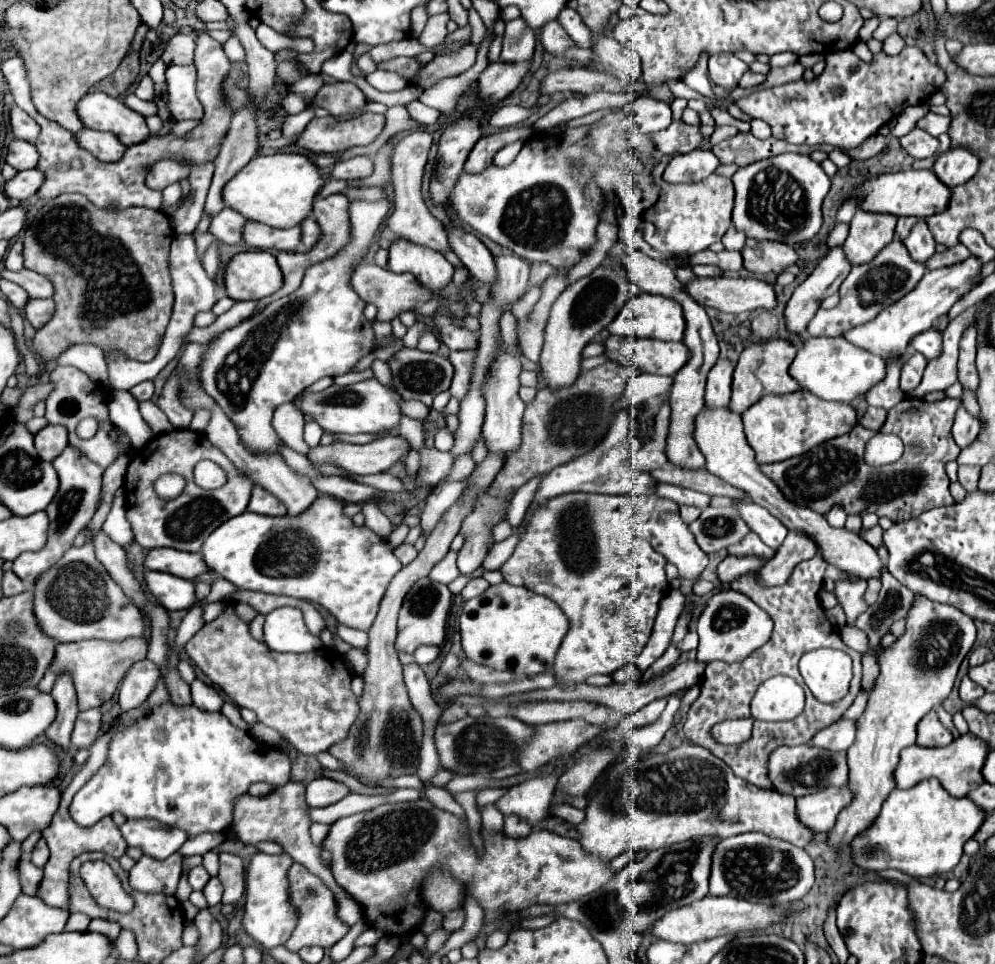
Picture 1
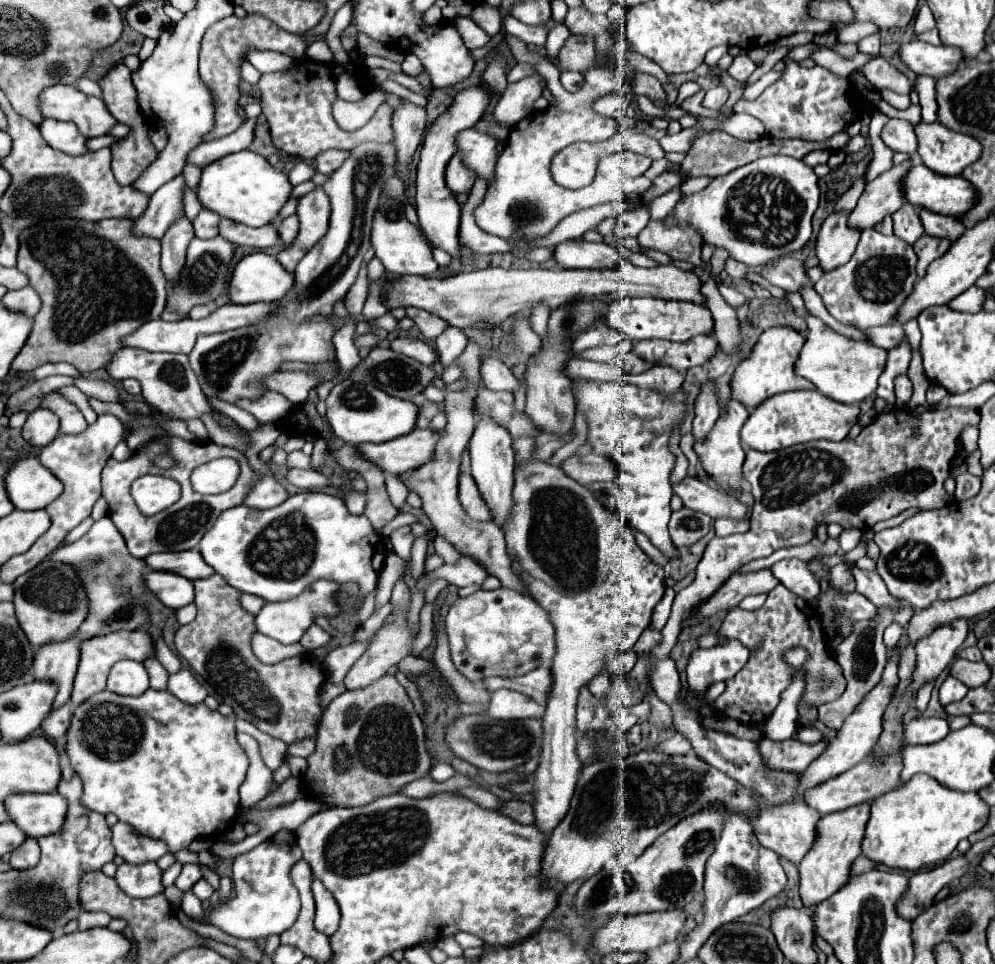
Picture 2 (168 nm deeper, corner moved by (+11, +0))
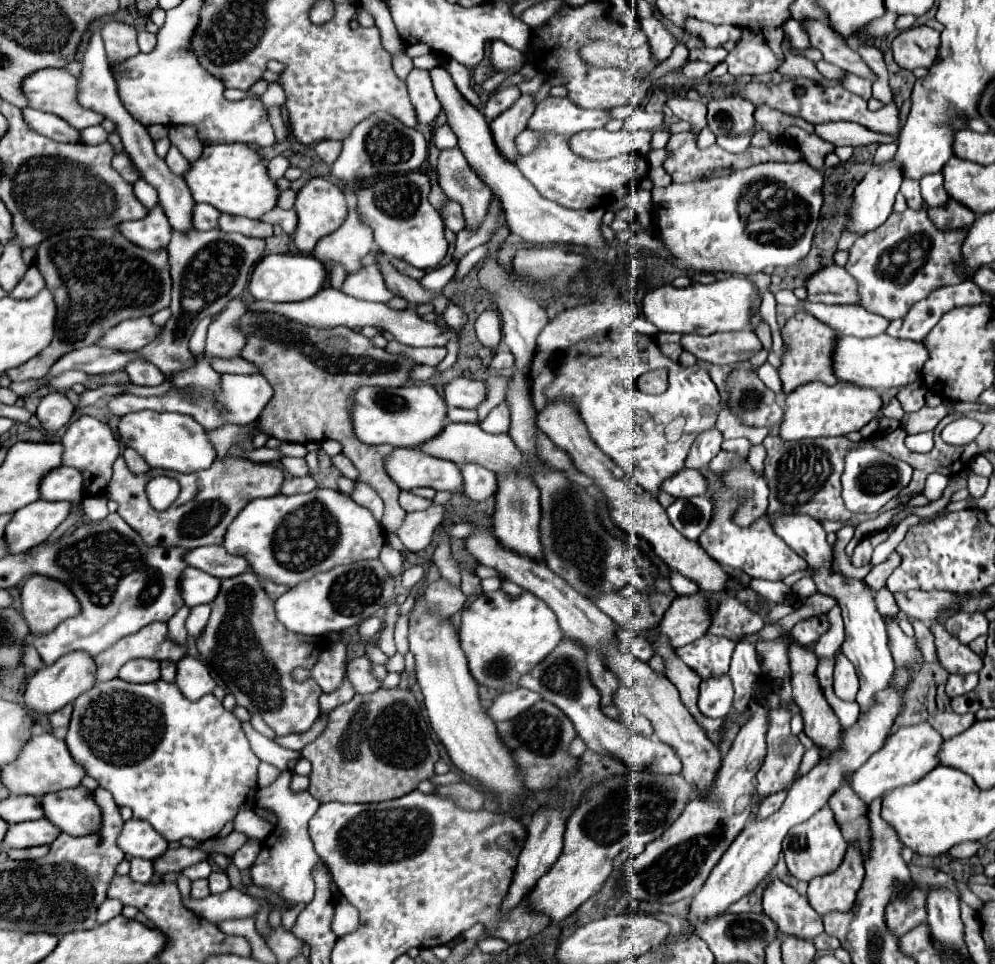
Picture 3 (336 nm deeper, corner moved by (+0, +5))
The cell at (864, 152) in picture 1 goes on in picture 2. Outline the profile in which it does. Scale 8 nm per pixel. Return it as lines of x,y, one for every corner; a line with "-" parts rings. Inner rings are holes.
715,131
715,133
709,133
709,135
703,135
701,139
697,139
693,143
693,147
687,151
687,157
685,161
681,163
681,171
687,173
689,177
699,177
699,175
709,175
709,177
719,177
719,175
727,175
729,171
737,169
737,167
743,167
763,155
775,155
775,153
783,153
783,155
789,155
789,157
797,157
797,159
803,159
809,151
813,149
829,149
829,151
839,151
843,147
847,147
847,143
851,141
849,133
839,133
823,143
807,143
807,141
775,141
775,137
761,137
757,141
743,141
743,139
737,139
737,137
731,137
729,133
725,131

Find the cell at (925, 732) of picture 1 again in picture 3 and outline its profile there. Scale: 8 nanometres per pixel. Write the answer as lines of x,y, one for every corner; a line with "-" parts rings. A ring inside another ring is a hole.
942,712
942,714
936,714
936,716
932,716
930,720
928,720
938,732
942,732
942,738
944,740
948,740
948,738
952,738
952,736
956,736
956,734
962,734
964,730
968,730
974,722
976,722
976,718
974,718
974,714
956,714
956,712

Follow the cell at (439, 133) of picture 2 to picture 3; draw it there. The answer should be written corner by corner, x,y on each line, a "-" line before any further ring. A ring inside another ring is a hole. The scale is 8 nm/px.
450,200
450,202
446,202
446,206
442,208
440,214
442,214
442,218
444,218
446,228
450,228
452,232
464,230
464,216
462,216
460,204
454,204
454,202

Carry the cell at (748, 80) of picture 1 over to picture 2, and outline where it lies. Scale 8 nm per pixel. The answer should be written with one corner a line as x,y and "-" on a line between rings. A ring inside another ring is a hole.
741,53
741,55
737,55
735,57
735,61
733,61
733,65
727,69
727,73
735,79
735,81
747,81
749,79
749,75
755,71
757,67
755,67
755,63
745,55
745,53

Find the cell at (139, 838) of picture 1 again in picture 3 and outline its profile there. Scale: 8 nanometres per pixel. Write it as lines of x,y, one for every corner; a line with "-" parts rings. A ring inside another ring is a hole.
132,818
124,824
122,834
118,836
118,848
128,856
154,860
166,852
168,842
144,820

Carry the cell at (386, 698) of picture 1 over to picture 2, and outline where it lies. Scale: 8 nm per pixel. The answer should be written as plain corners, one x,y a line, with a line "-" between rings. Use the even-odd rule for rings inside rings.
387,673
363,689
345,691
333,699
323,713
317,733
317,749
307,757
307,763
309,767
303,777
307,797
331,807
361,807
371,803
375,797
397,793
403,785
425,777
431,769
431,757
425,747
425,727
395,675

